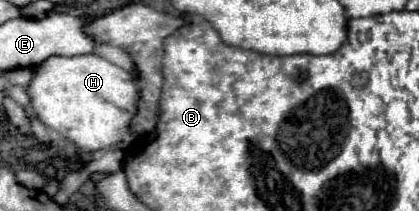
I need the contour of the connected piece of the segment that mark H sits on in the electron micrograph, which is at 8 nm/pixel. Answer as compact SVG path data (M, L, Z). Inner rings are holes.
M97 54L49 56L35 68L25 90L33 114L81 150L93 152L113 144L127 148L135 140L129 132L129 122L137 112L135 76Z

